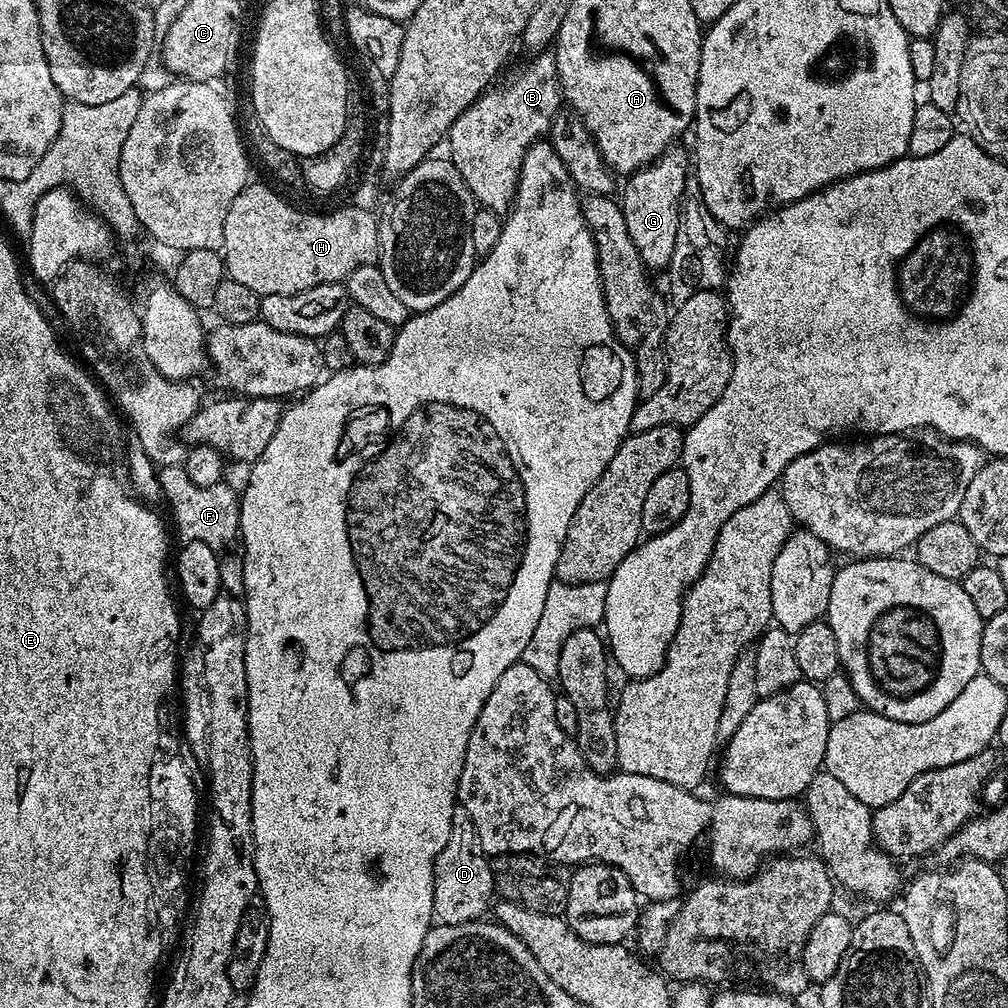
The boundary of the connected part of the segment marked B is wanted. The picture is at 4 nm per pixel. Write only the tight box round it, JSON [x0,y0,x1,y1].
[446,50,562,214]

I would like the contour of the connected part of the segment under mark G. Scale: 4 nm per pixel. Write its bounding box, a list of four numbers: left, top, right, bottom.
[619,146,690,270]

